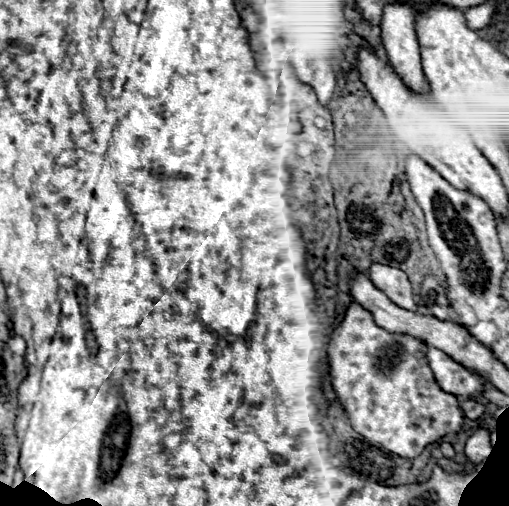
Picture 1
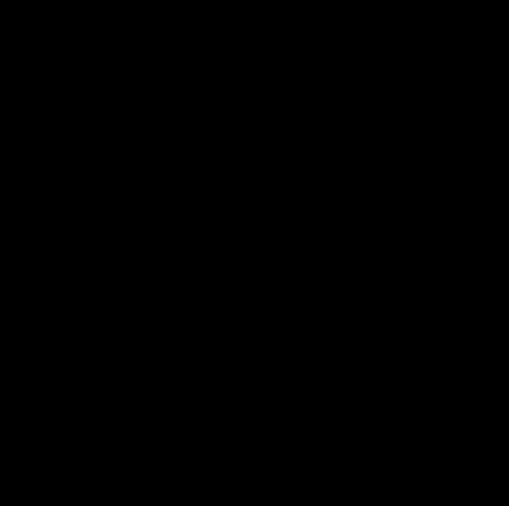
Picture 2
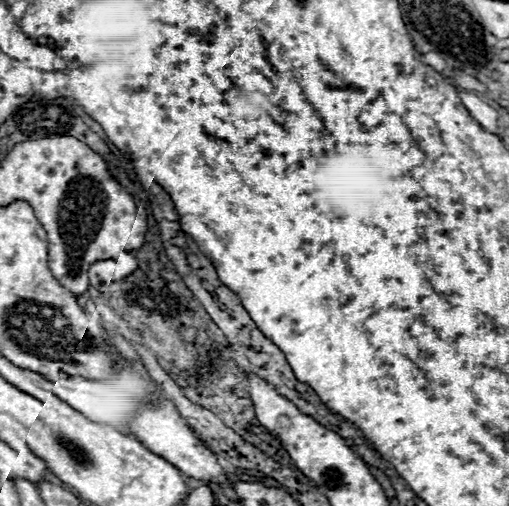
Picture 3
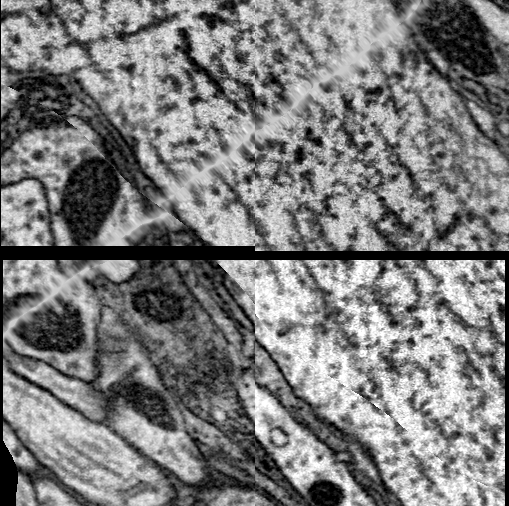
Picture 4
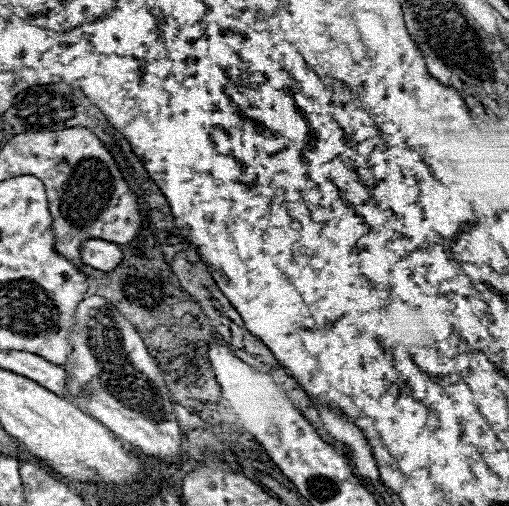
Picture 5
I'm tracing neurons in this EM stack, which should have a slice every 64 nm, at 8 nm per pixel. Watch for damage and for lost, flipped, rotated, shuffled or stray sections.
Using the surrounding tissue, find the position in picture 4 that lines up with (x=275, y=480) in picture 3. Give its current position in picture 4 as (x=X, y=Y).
(x=268, y=495)

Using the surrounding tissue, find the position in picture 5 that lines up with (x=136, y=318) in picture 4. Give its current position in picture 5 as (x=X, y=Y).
(x=125, y=310)

